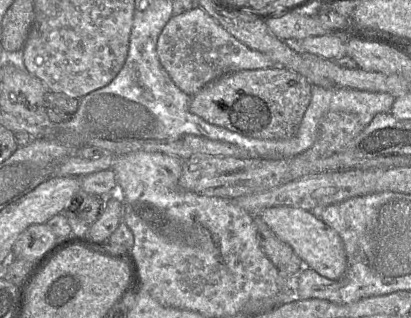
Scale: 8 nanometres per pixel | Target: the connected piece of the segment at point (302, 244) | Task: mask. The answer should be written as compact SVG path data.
M277 206L267 208L258 215L281 241L293 249L305 267L331 280L343 276L347 268L343 241L335 230L311 212L290 206Z

